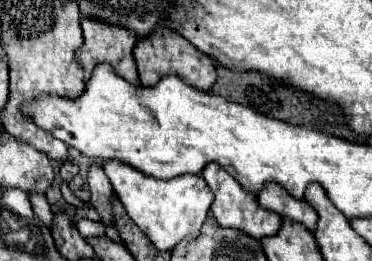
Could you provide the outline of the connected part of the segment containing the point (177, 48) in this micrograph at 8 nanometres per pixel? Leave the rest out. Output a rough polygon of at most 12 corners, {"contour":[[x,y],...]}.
{"contour":[[174,32],[138,40],[142,86],[178,76],[210,92],[214,60]]}

